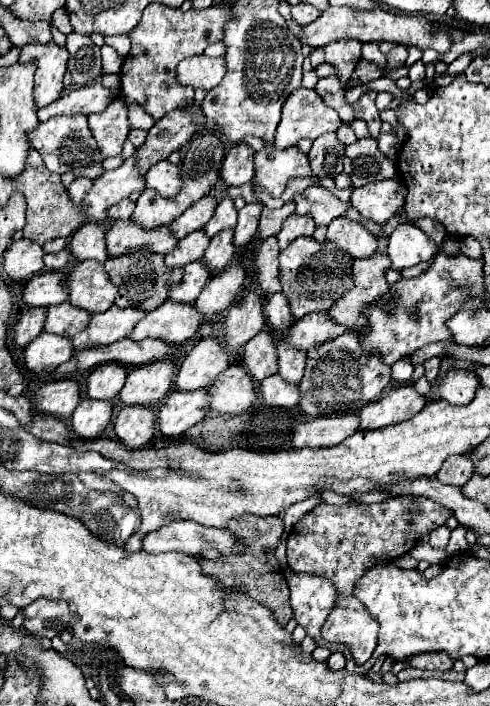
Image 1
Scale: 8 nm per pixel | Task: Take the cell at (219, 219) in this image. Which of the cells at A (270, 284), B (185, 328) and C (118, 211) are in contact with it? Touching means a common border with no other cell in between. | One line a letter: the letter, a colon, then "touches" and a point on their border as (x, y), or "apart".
A: apart
B: apart
C: apart

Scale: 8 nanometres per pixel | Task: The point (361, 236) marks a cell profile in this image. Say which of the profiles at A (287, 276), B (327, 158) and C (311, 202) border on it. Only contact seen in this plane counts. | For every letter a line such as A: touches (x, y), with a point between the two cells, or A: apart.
A: touches (341, 249)
B: apart
C: touches (335, 218)

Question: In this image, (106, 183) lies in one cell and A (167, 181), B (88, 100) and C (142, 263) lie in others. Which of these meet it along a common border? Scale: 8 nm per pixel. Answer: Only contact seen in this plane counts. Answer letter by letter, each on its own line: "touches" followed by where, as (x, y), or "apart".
A: touches (146, 179)
B: apart
C: apart

